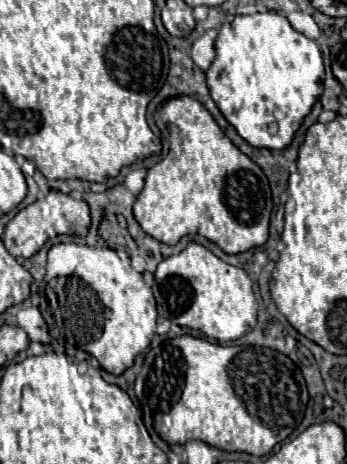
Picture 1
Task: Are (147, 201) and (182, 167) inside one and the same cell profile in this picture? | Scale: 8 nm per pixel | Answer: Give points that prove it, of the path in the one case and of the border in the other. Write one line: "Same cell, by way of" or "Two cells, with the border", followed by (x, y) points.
Same cell, by way of (151, 180), (179, 163)

